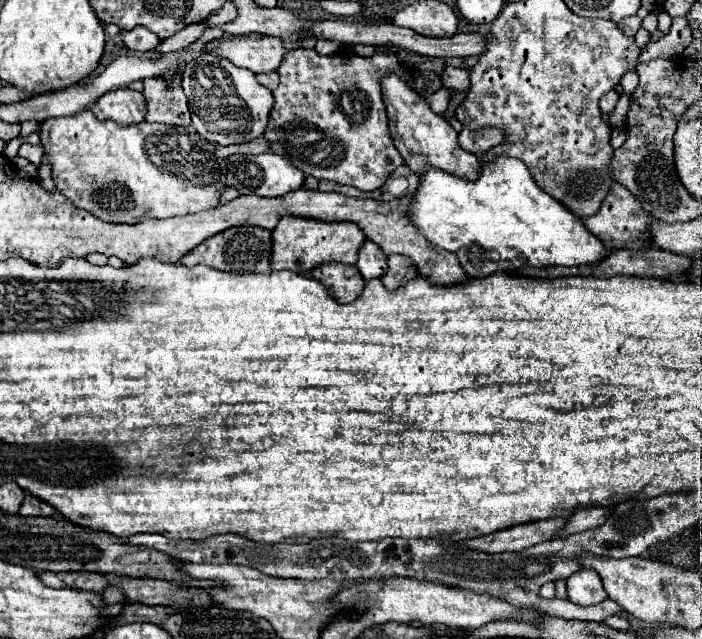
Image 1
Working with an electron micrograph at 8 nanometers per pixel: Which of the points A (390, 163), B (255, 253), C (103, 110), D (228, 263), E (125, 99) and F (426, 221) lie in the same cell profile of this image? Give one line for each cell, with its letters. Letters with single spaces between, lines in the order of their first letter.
A
B D
C E
F

